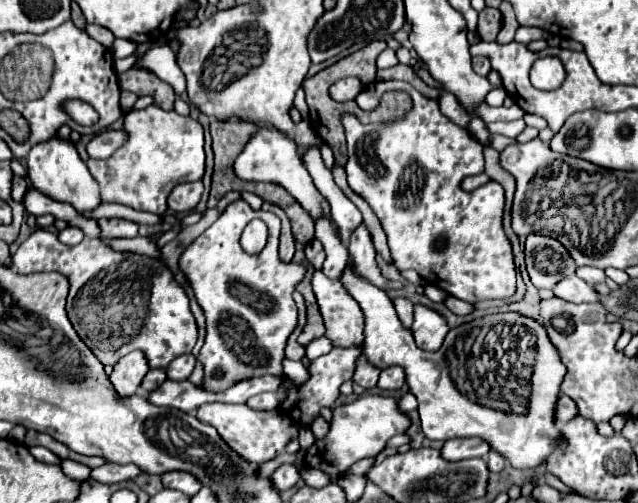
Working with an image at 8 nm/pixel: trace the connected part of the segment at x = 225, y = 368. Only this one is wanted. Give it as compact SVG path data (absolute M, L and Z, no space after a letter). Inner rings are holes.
M237 200L179 258L179 268L187 276L207 318L207 336L197 360L205 366L203 388L211 392L221 392L249 376L283 376L283 348L297 326L297 306L291 294L305 268L285 264L279 258L279 230L281 222L275 214L255 211L245 200ZM257 217L267 224L269 238L259 254L247 254L239 244L239 236L249 220Z

